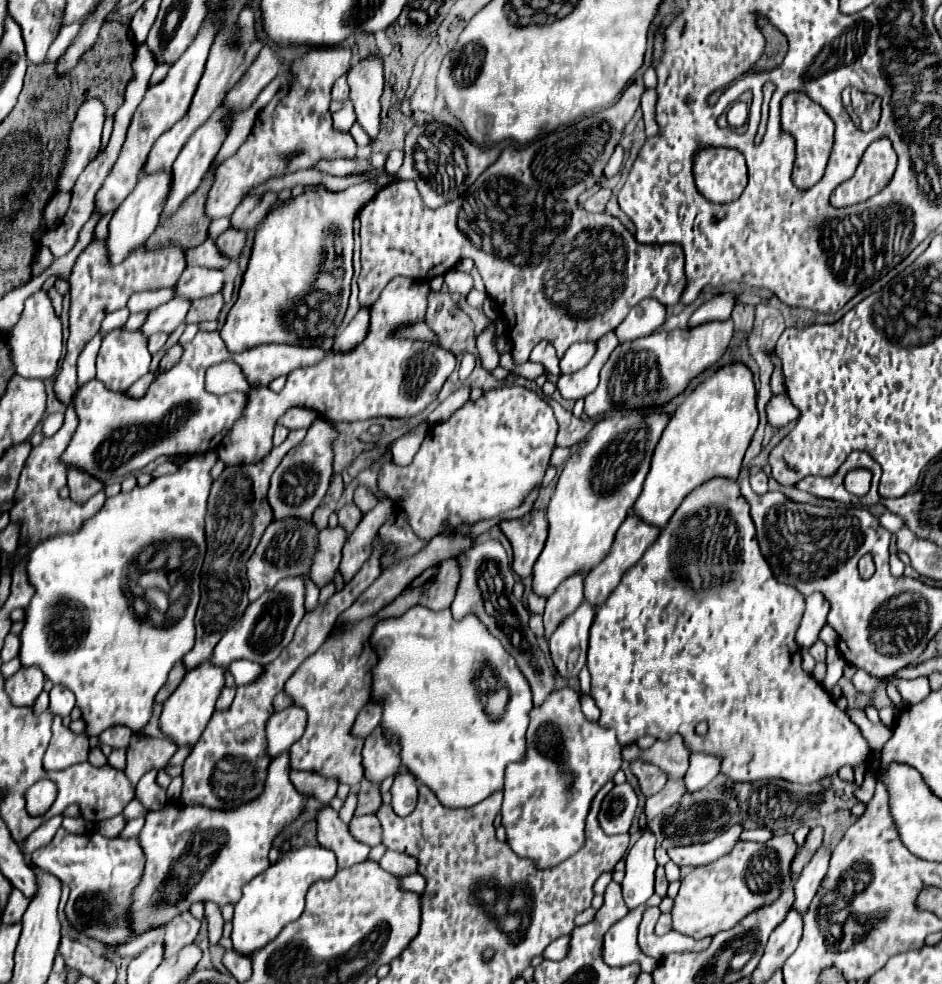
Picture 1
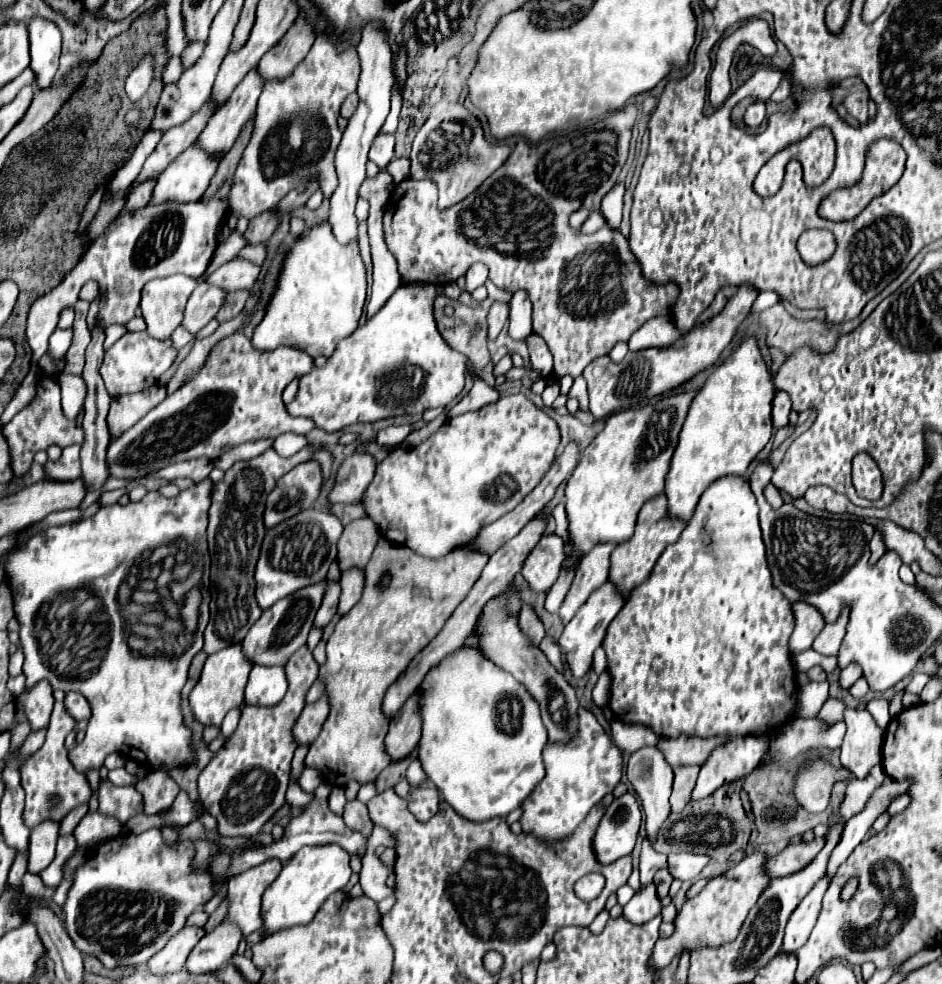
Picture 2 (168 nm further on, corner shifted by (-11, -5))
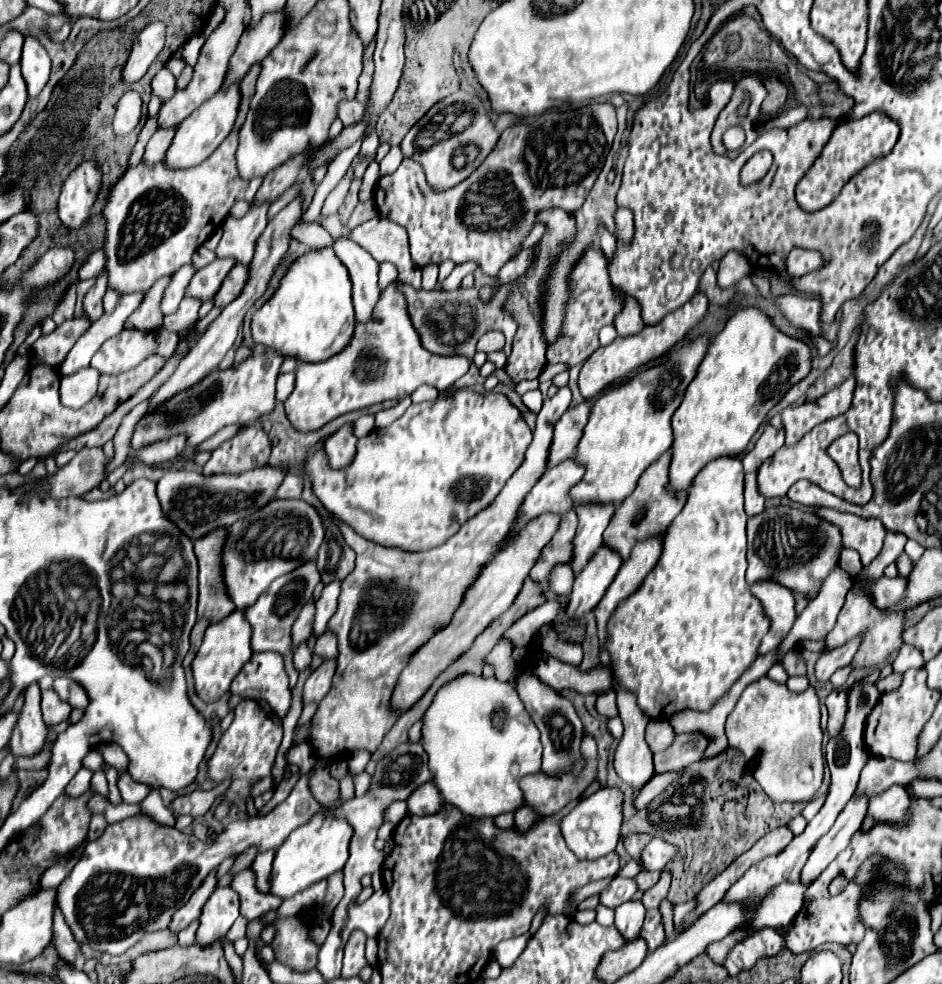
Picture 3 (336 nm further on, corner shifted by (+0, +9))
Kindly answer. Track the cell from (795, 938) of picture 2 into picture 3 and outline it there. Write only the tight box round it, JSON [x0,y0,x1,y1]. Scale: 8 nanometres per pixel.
[800,799,868,887]

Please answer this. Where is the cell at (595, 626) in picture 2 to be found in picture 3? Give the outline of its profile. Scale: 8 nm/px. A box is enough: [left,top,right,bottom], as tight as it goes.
[566,547,622,619]

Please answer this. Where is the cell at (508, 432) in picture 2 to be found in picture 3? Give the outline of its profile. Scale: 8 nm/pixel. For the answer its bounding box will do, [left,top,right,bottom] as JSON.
[304,389,532,551]

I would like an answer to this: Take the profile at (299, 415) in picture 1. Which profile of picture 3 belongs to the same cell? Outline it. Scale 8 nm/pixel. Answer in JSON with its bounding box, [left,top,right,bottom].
[130,347,284,451]

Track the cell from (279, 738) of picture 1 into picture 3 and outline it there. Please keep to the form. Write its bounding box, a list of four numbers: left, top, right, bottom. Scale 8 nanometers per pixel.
[304,659,336,703]

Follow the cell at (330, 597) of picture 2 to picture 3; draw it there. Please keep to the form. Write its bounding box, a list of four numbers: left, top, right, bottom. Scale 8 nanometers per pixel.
[292,599,316,647]

